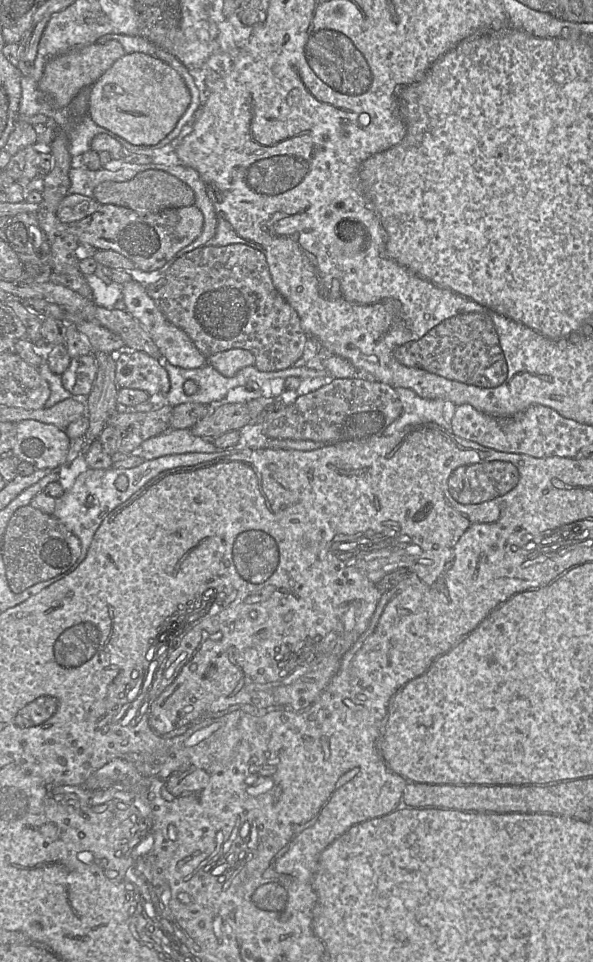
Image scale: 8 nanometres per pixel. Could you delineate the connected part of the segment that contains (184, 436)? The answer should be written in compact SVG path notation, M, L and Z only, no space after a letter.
M169 429L145 440L131 455L141 456L144 460L153 460L175 454L215 453L218 449L212 440L195 436L189 429Z

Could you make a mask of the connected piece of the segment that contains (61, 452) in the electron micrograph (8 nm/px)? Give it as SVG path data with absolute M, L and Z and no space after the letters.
M24 420L15 424L14 444L11 455L14 458L31 463L38 470L57 470L65 464L70 442L71 440L65 430L36 420Z

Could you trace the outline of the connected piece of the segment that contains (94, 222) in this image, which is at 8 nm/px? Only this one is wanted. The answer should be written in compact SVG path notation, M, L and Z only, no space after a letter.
M100 204L97 211L69 226L79 244L97 250L116 251L129 258L136 269L152 272L192 243L201 234L203 225L203 213L194 204L148 215L139 215L130 208L118 205Z

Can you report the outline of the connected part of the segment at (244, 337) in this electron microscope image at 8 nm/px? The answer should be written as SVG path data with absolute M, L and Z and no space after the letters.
M240 243L205 245L178 258L167 270L165 278L165 292L158 301L161 312L170 323L189 336L207 359L229 349L246 349L254 355L254 366L258 370L271 372L295 366L302 356L308 335L296 310L275 287L266 257L260 250Z

